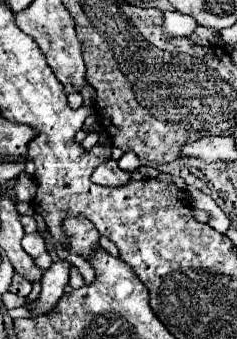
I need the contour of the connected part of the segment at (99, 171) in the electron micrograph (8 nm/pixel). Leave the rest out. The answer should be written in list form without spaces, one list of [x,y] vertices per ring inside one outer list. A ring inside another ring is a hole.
[[[109,159],[95,169],[95,173],[91,175],[91,181],[97,185],[103,185],[103,187],[123,187],[131,181],[131,175],[121,171],[117,167],[117,161]]]

